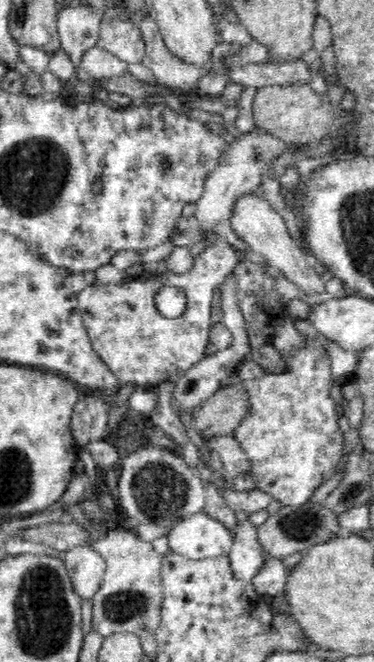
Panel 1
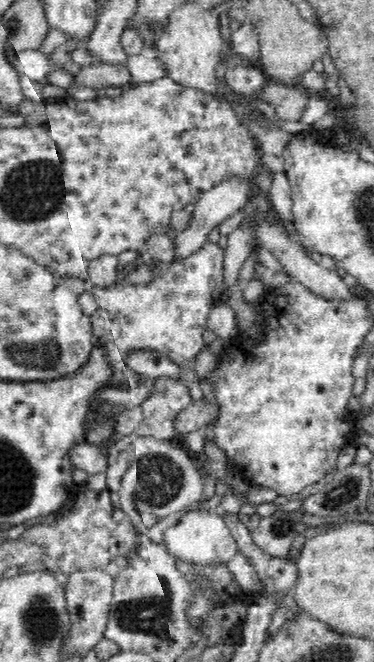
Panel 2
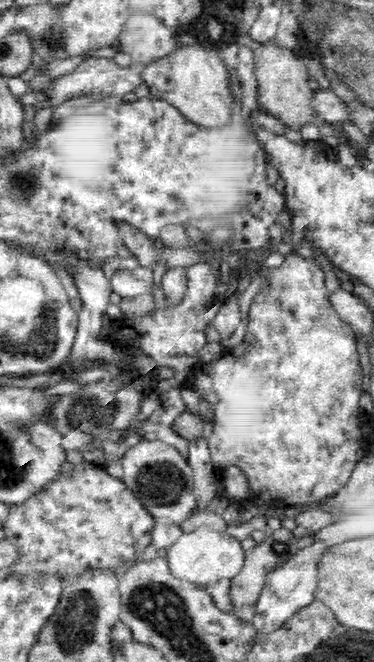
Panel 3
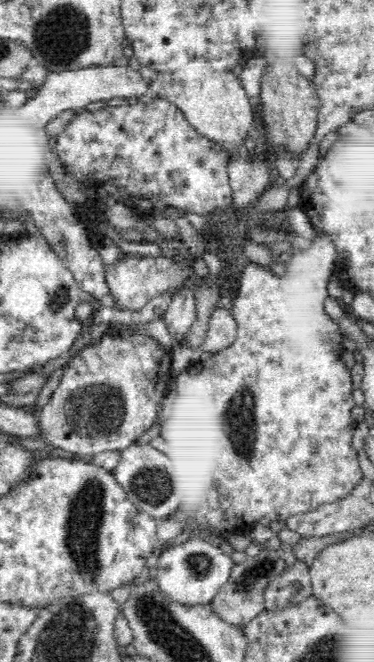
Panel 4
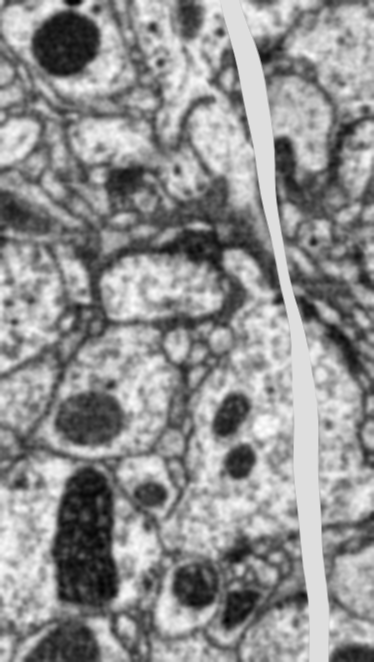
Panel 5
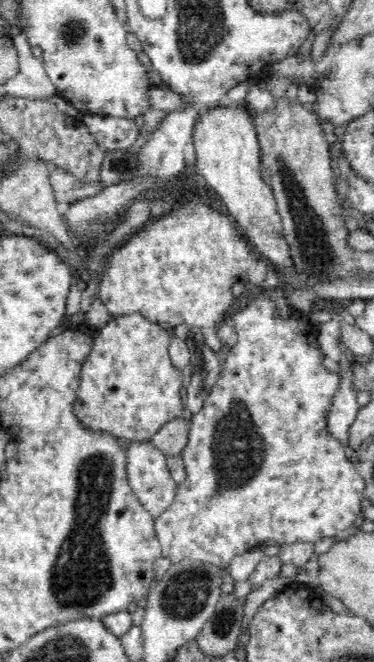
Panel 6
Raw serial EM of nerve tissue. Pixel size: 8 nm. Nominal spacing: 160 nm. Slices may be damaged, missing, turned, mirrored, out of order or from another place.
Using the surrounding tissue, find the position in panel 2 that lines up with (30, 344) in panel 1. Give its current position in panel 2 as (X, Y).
(39, 358)

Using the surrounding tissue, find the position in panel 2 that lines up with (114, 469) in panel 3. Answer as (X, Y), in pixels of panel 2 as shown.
(111, 485)

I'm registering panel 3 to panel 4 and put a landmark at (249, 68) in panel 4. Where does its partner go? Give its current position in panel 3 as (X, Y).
(243, 73)

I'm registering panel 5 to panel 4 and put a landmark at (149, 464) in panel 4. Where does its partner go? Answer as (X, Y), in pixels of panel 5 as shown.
(148, 472)

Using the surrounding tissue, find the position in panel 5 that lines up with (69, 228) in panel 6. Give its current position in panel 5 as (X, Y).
(63, 237)

